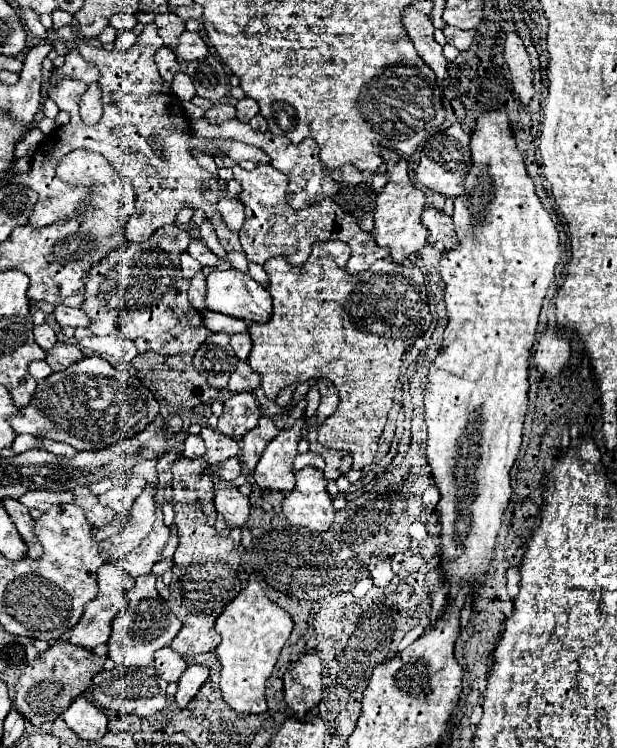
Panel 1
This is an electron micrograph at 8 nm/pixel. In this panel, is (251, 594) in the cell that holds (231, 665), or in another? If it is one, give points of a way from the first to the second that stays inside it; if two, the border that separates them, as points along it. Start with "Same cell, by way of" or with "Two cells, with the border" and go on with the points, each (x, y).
Same cell, by way of (237, 616)

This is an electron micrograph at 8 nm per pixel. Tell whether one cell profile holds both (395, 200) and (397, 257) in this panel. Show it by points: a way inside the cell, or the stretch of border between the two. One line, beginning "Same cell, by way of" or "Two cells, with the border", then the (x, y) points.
Same cell, by way of (395, 228)

